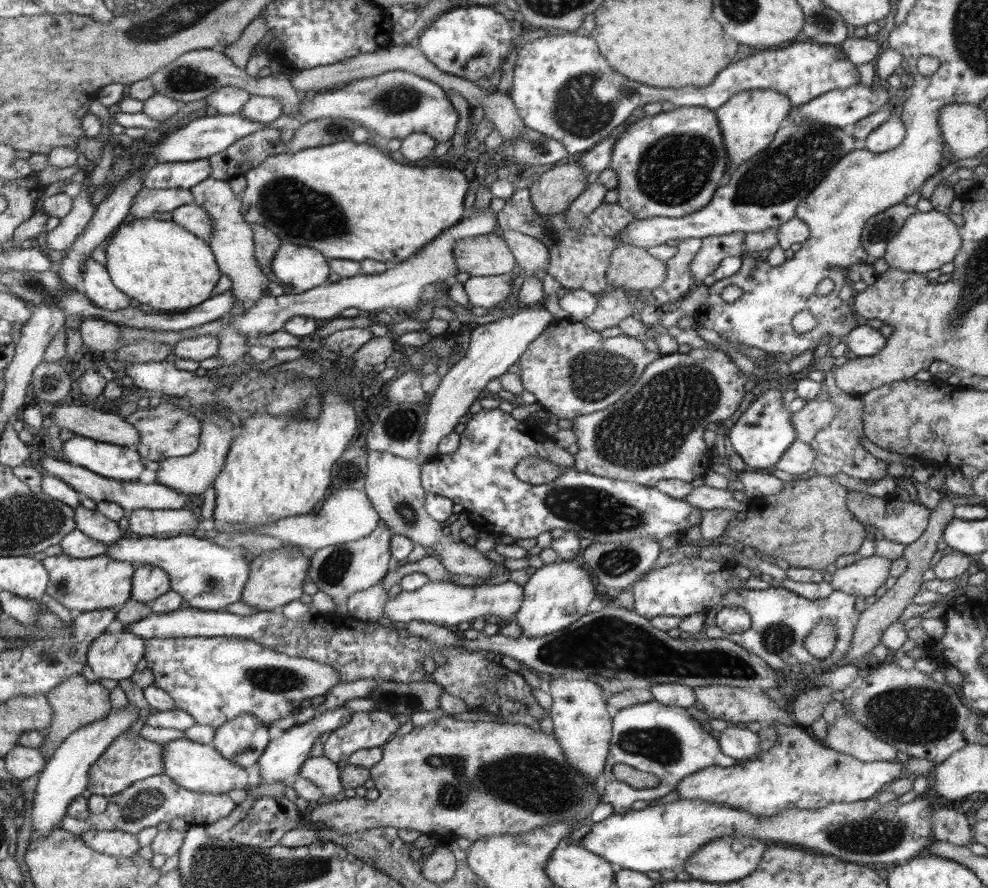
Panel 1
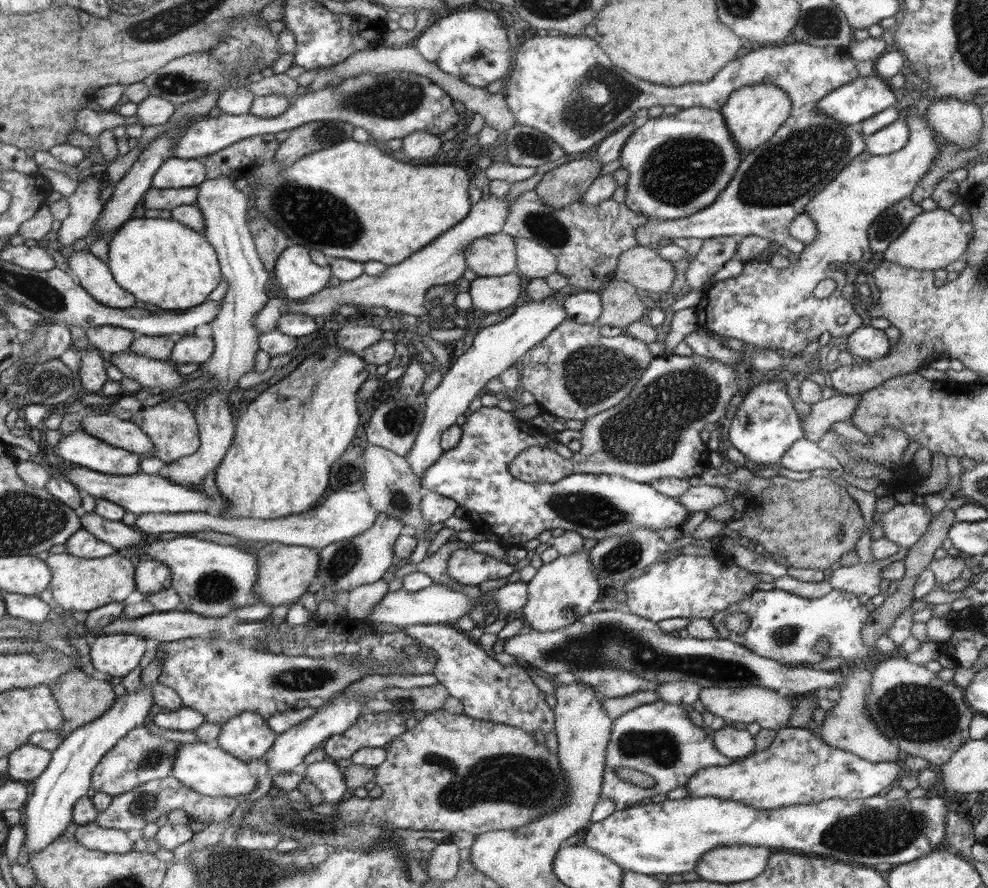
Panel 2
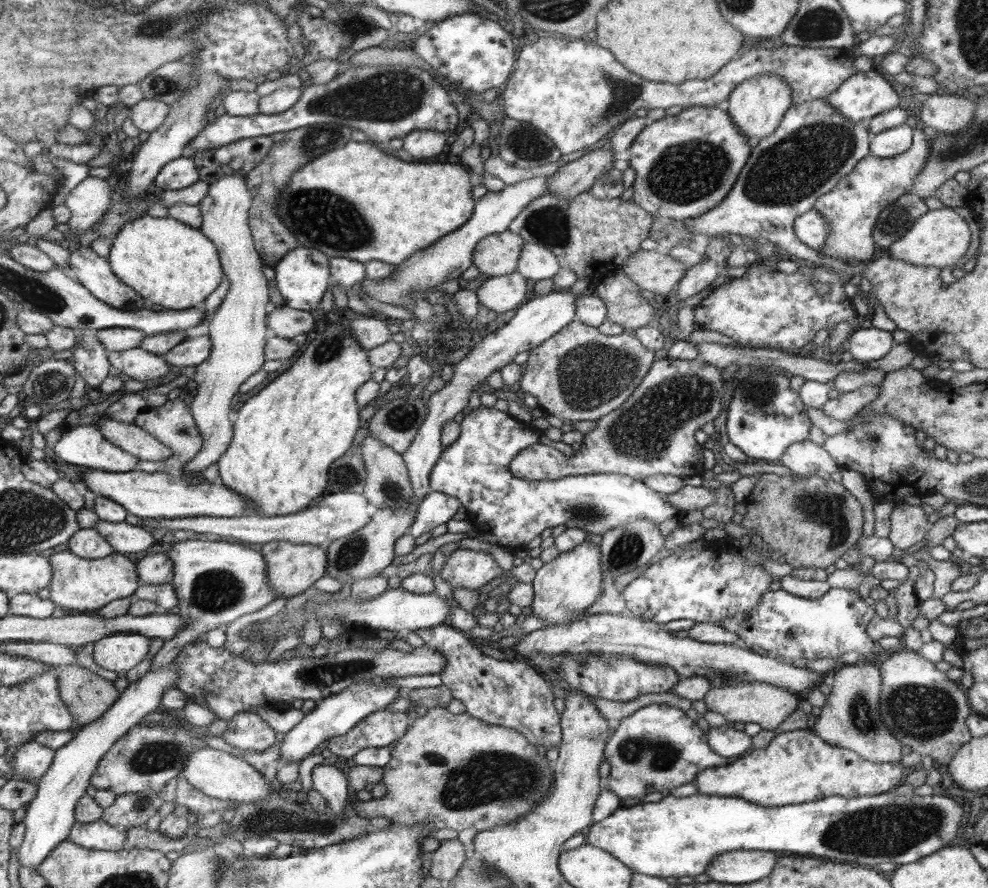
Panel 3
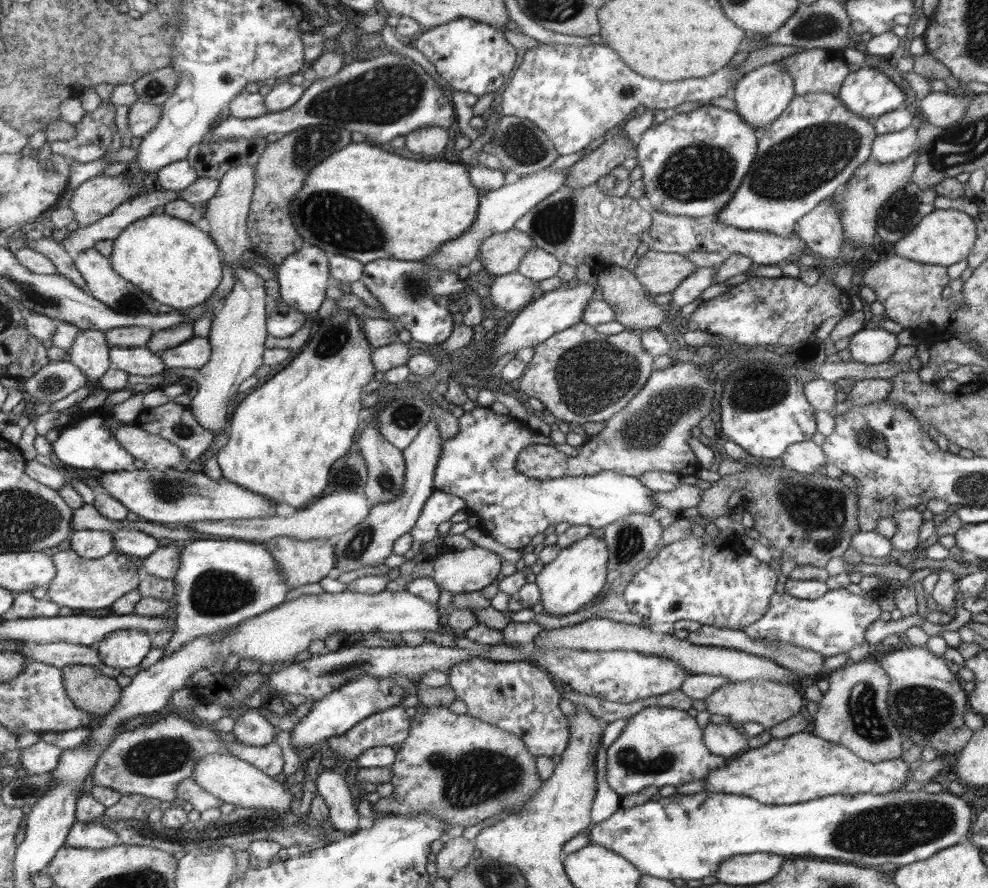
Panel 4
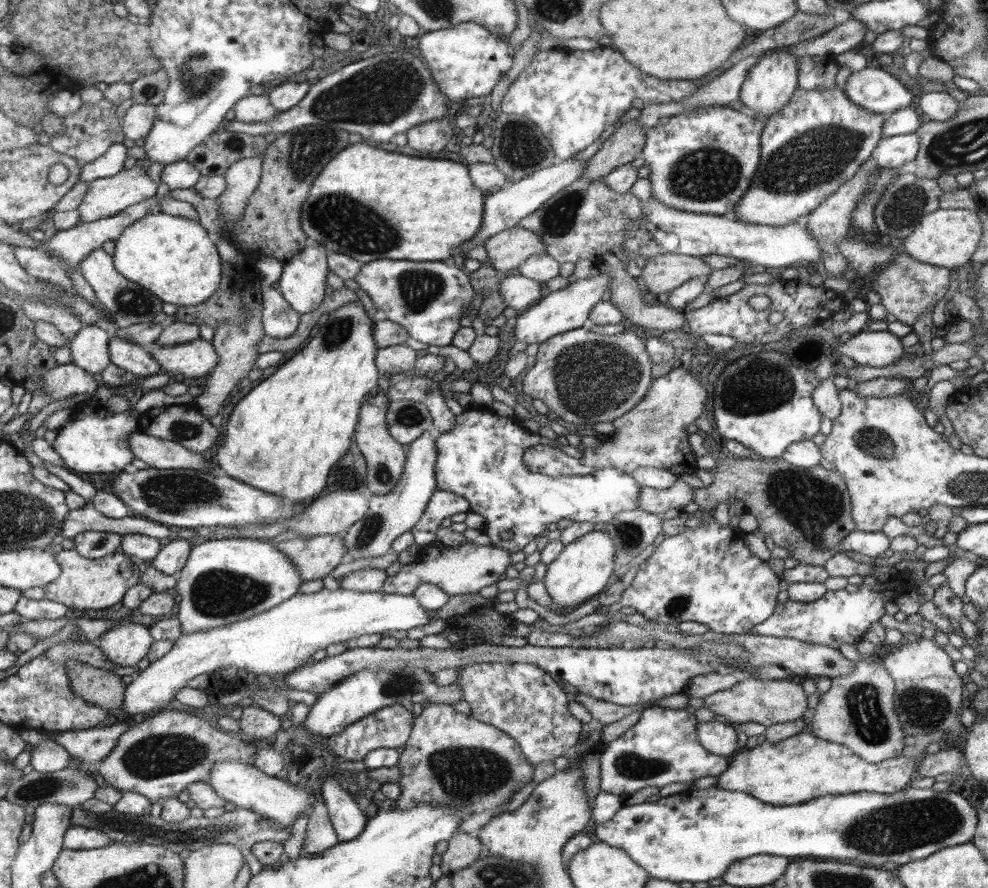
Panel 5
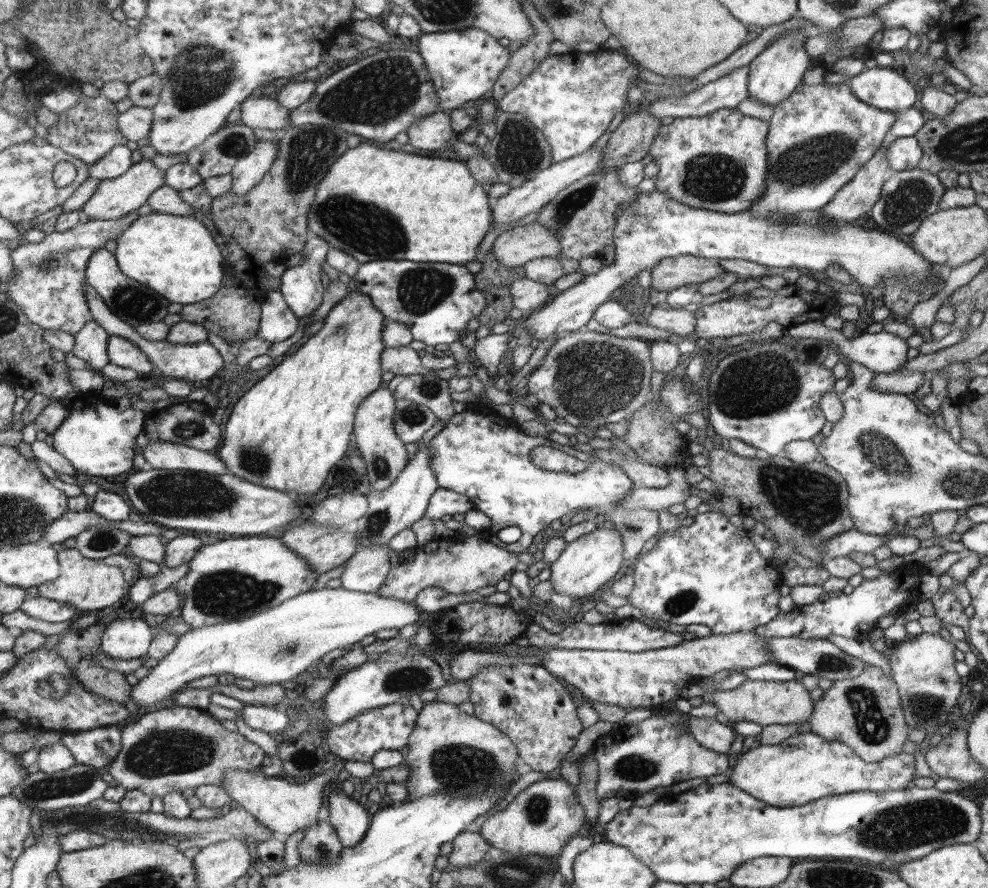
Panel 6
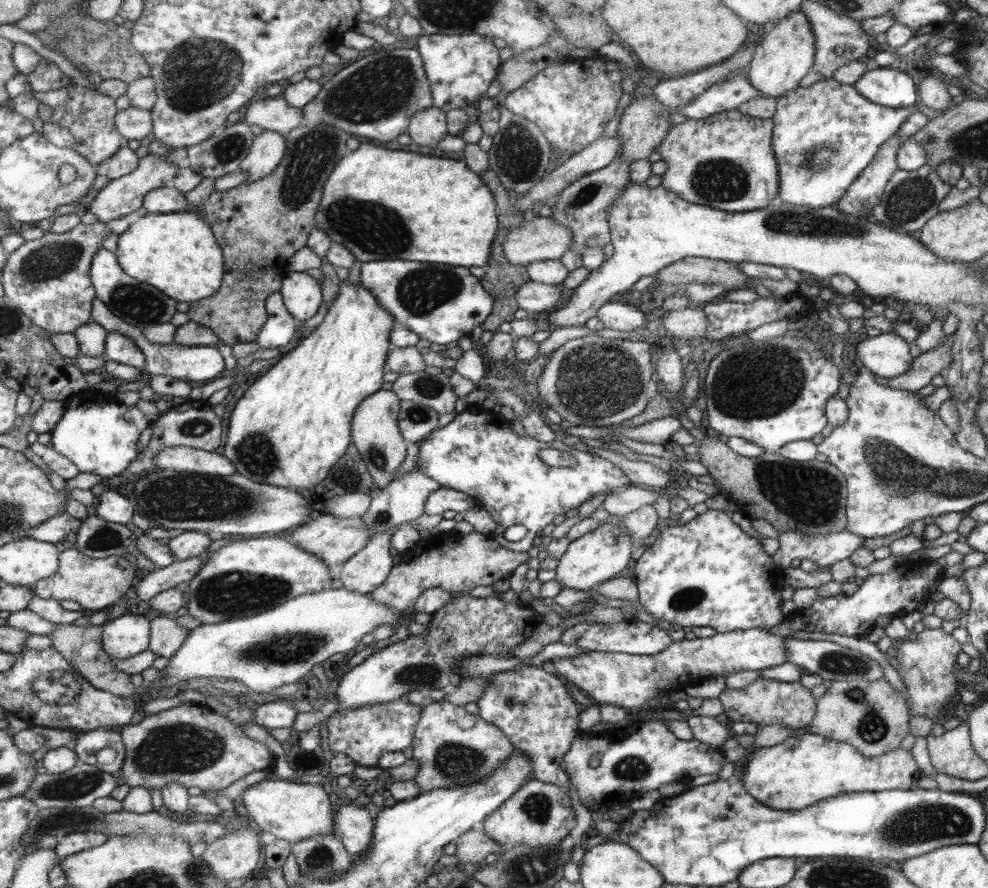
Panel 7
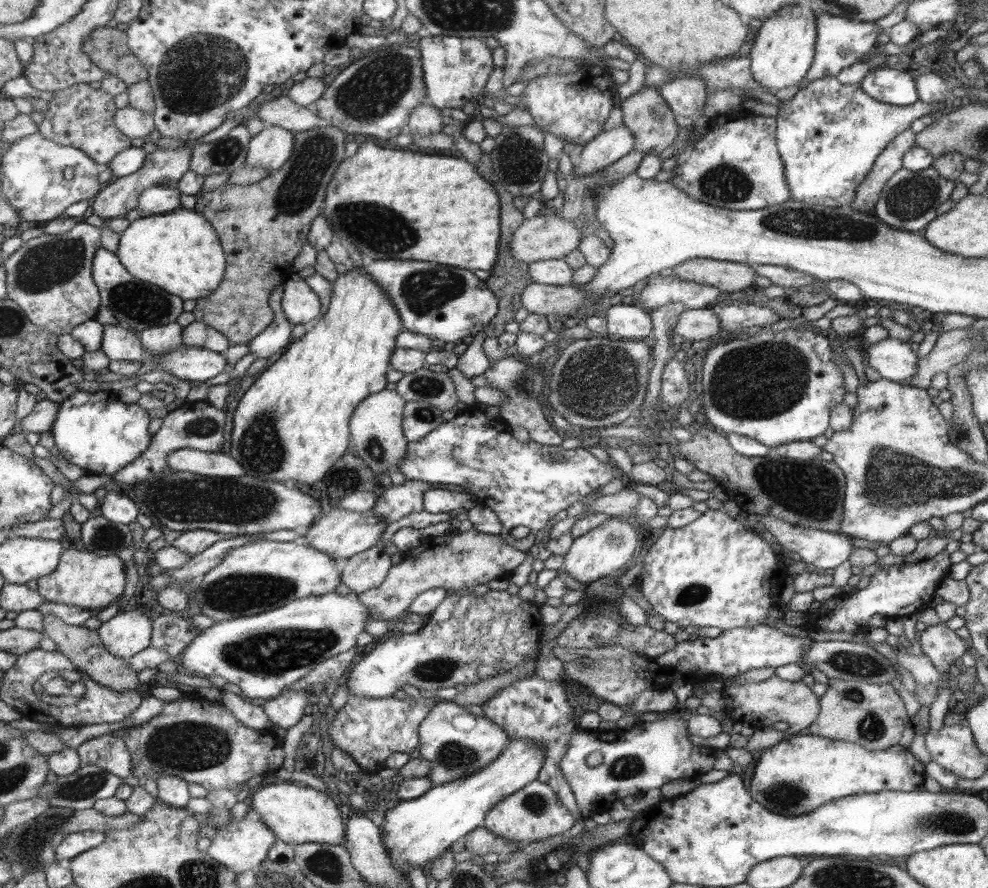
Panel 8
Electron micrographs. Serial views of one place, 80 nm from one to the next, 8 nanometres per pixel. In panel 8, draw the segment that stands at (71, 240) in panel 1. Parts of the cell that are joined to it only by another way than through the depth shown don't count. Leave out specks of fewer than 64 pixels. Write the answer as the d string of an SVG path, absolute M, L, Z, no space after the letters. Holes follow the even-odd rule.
M185 144L183 147L177 147L176 149L158 148L154 152L148 153L140 170L128 176L117 177L110 184L103 186L104 190L100 190L94 196L94 203L92 204L93 213L106 220L124 217L129 210L138 208L141 192L144 192L147 188L177 184L186 174L186 171L190 169L192 147L193 145L191 144Z

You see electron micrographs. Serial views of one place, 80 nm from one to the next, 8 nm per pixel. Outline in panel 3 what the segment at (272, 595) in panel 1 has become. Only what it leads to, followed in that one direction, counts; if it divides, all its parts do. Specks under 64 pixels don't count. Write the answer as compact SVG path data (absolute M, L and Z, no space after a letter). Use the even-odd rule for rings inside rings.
M275 540L271 543L263 544L259 546L259 548L263 553L264 560L267 561L268 577L270 577L272 589L276 589L278 599L282 598L282 596L292 598L303 593L305 590L308 590L316 580L322 578L327 570L328 552L323 547L316 546L315 544L292 544L284 540Z

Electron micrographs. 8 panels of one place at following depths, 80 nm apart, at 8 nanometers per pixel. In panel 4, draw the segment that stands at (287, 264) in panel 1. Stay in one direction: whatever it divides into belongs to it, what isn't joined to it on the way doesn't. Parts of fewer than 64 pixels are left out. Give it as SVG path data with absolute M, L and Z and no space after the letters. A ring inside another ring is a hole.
M304 244L294 255L287 256L277 266L275 279L279 284L279 292L284 303L292 306L306 316L314 316L326 299L326 288L332 278L329 273L328 253L318 246Z

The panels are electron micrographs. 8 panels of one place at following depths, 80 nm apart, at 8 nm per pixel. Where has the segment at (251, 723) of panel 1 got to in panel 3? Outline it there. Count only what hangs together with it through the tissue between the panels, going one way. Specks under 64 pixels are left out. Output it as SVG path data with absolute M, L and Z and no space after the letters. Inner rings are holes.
M253 711L239 712L230 719L221 737L240 750L262 752L277 744L274 729Z

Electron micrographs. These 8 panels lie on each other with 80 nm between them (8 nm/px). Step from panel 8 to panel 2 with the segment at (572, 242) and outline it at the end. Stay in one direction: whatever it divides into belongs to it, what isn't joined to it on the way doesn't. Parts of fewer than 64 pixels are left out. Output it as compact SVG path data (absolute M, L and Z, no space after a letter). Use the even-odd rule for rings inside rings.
M498 233L473 240L463 252L468 270L479 277L517 272L514 236Z

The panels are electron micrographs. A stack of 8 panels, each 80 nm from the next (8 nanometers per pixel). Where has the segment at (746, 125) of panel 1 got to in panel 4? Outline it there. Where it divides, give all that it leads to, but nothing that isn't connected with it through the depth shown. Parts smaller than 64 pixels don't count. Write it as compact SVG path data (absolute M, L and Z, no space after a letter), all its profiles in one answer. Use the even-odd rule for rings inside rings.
M779 61L763 64L753 71L748 71L735 84L733 99L736 103L735 112L738 113L744 122L747 122L756 132L760 133L761 128L768 127L780 115L783 115L789 107L791 100L795 98L795 80L785 71Z

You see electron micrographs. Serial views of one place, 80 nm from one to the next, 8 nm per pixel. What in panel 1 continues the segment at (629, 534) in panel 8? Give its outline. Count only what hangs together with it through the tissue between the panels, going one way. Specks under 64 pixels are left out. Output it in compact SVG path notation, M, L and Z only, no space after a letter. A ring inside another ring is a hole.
M580 558L542 565L530 576L523 590L523 604L515 621L522 628L521 634L528 638L538 638L568 628L586 614L590 602L597 596L590 572Z

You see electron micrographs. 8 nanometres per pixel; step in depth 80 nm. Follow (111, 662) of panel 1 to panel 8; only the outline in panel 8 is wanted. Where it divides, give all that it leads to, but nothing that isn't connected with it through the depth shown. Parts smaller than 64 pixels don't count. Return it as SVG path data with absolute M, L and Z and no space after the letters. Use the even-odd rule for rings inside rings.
M126 610L102 623L99 636L108 652L129 659L150 646L153 622L138 610Z

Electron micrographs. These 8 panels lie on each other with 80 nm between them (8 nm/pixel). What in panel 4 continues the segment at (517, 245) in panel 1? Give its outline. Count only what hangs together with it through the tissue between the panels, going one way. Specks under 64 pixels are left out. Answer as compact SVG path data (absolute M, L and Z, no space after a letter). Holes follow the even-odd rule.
M532 247L522 257L518 271L538 282L556 277L560 267L561 262L553 254L544 249Z

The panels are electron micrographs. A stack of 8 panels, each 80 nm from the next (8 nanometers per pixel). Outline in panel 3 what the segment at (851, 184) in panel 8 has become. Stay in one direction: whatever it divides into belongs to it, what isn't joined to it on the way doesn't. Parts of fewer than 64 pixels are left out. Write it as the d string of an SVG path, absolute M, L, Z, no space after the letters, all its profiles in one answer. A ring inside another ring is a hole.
M827 98L818 100L808 100L803 104L792 105L787 115L783 116L783 122L766 139L760 140L751 150L751 156L747 160L741 174L736 179L730 194L722 202L708 211L701 217L696 217L689 224L687 230L693 234L704 236L720 236L728 234L739 234L748 238L765 238L775 241L775 244L782 248L785 255L796 256L795 259L802 258L811 265L822 263L824 267L833 267L837 271L842 271L848 276L856 278L864 274L866 263L849 264L845 261L826 256L820 250L814 250L804 244L794 232L795 218L802 216L805 212L814 208L819 196L826 195L832 188L836 187L844 176L848 176L856 164L864 157L871 154L871 137L868 130L871 119L864 119L858 122L848 120L846 116L840 115Z

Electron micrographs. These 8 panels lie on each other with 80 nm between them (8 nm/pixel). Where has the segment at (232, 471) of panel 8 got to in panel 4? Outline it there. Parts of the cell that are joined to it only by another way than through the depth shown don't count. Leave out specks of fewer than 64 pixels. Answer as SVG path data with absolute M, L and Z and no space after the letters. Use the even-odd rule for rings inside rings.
M124 423L123 425L118 425L113 430L113 435L116 436L116 441L118 441L132 457L135 457L137 460L142 460L149 468L160 469L174 467L185 469L190 464L186 464L186 459L184 459L182 451L180 451L176 445L161 438L161 436L158 436L157 434L142 430L142 428L136 424L127 425Z

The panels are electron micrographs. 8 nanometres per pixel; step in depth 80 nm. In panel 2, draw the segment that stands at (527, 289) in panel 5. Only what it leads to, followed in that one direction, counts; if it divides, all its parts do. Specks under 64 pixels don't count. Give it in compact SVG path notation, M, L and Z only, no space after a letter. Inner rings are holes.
M518 272L504 276L478 277L470 281L468 292L474 303L474 313L497 314L514 304L520 287L526 282Z

